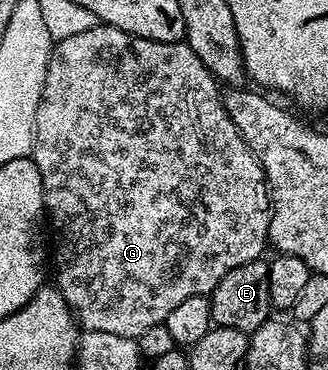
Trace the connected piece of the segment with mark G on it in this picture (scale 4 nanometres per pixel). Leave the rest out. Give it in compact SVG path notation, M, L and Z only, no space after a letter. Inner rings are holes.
M97 25L86 30L84 33L77 33L72 37L59 40L53 46L52 56L46 69L46 81L42 89L42 97L38 101L38 109L36 110L36 128L32 134L32 153L30 157L38 165L38 173L42 173L42 189L44 190L46 215L50 220L51 230L52 227L56 230L56 280L54 280L54 283L68 303L72 314L76 316L79 326L84 331L118 333L118 337L139 340L140 335L146 333L146 329L154 329L154 325L164 323L166 317L170 317L171 311L180 302L186 301L186 297L211 296L212 290L218 285L218 281L222 281L222 277L226 277L226 273L230 273L230 269L238 269L238 265L246 265L265 254L263 251L264 247L267 248L269 246L268 230L270 229L270 217L272 216L272 199L268 196L268 180L264 178L262 165L256 160L254 153L246 145L242 133L238 133L234 121L230 121L225 100L222 98L222 91L220 95L219 89L221 90L218 86L217 78L208 71L206 65L199 59L198 54L194 53L194 49L188 47L188 44L184 41L179 43L150 41L146 37L131 35L117 27Z

